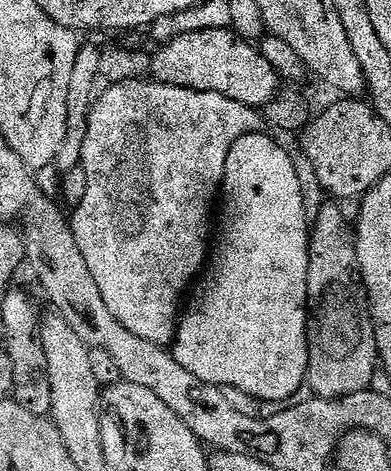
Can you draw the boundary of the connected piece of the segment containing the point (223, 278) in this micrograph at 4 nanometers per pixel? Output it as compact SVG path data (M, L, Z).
M251 134L240 138L228 154L220 193L222 229L219 232L217 229L216 239L213 241L212 251L209 253L208 263L204 268L204 275L197 281L196 287L193 289L193 292L195 291L194 301L190 305L187 303L181 313L174 333L172 355L184 370L188 370L188 374L200 378L200 382L205 384L213 384L214 387L223 390L235 388L236 391L243 392L246 396L255 396L258 400L286 400L304 388L310 370L310 342L306 338L306 325L308 323L306 291L308 290L312 224L308 216L306 220L306 196L302 193L302 180L298 177L298 168L294 165L293 158L272 137L262 135Z

